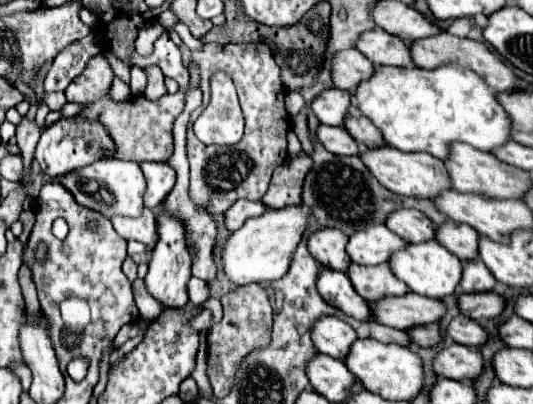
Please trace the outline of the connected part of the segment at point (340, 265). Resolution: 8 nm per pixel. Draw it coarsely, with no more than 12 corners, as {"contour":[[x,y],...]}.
{"contour":[[339,229],[309,237],[309,251],[323,267],[345,273],[349,237]]}

